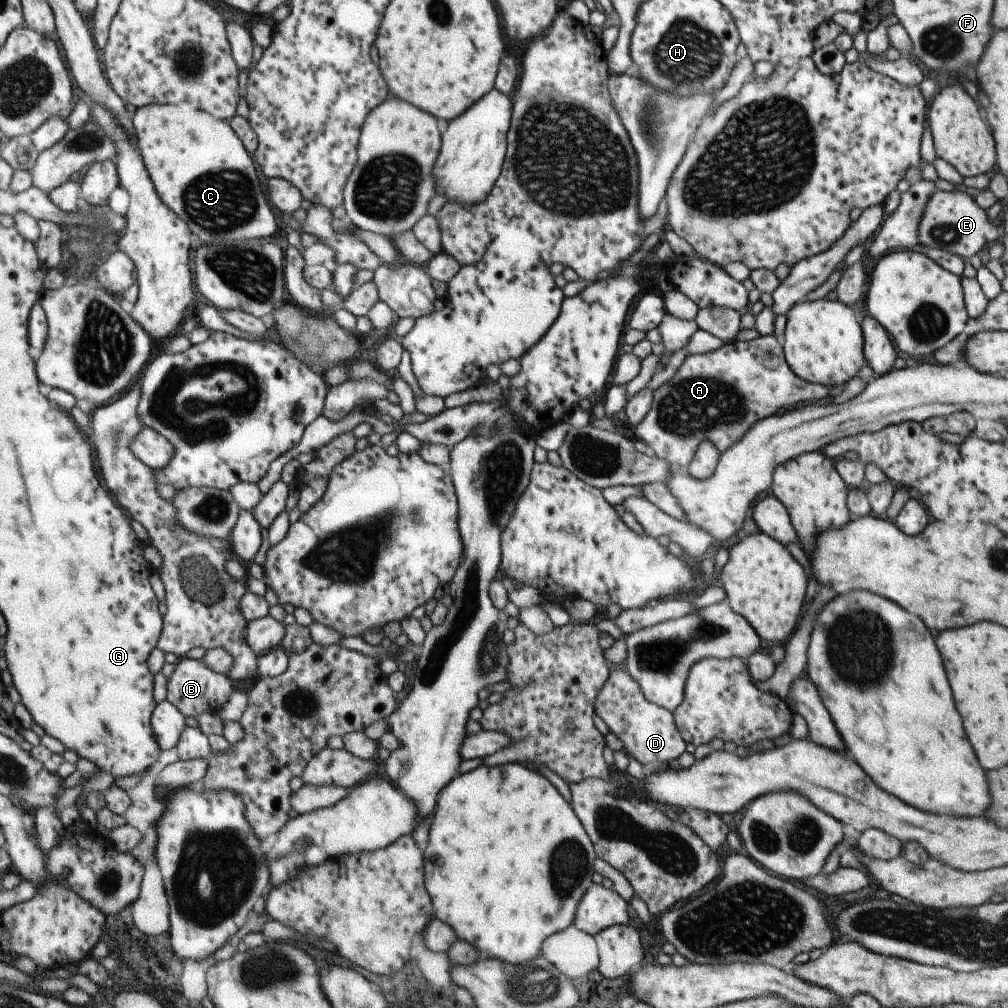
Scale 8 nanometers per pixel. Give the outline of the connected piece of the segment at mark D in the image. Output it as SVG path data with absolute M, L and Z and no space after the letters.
M625 670L609 672L593 702L593 713L605 722L608 732L623 744L623 750L631 758L643 766L645 773L675 763L679 754L685 750L685 743L675 726L672 712L647 702L637 682Z

